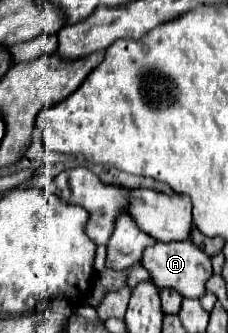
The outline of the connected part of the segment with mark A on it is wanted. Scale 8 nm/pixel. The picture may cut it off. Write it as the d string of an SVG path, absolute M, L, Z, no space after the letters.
M190 239L186 241L170 241L170 243L154 243L152 247L146 247L142 265L150 271L154 285L160 287L172 287L172 289L160 289L162 299L162 311L164 313L178 313L182 305L182 297L202 297L206 293L206 281L212 277L212 261L210 257L200 251Z

